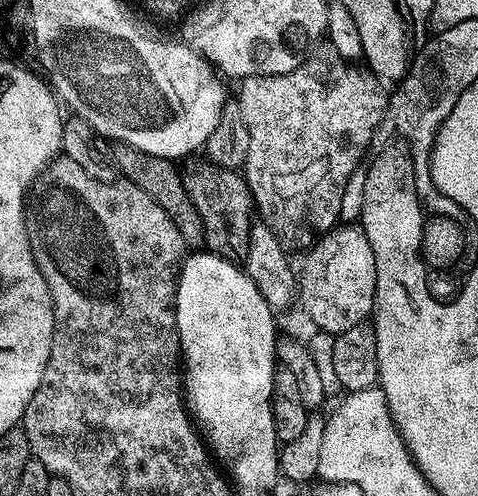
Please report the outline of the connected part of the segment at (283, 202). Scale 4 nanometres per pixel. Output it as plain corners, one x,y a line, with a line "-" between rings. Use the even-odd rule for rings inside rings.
336,55
311,57
300,69
292,68
288,72
268,75
266,77
249,77
242,82
243,90
239,93
237,104
239,114
243,117
243,122
248,128
249,143
251,144
251,150
248,153
245,164
247,188
251,190
251,200
257,206
257,213
259,209
260,215
263,216
260,217
262,224
268,225
271,228
273,235
283,244
283,248
288,251
294,251
302,241
305,243
304,246
310,247
315,244
320,235
326,233
329,229
336,228
345,187
349,183
349,179
360,168
359,160
363,156
365,156
364,158
368,156
367,148
370,147
375,133
378,134
380,132
379,123
383,116
386,115
388,94
385,92
385,88
378,83
374,74
363,67
358,69
357,66
359,65
352,63
350,60
343,60

